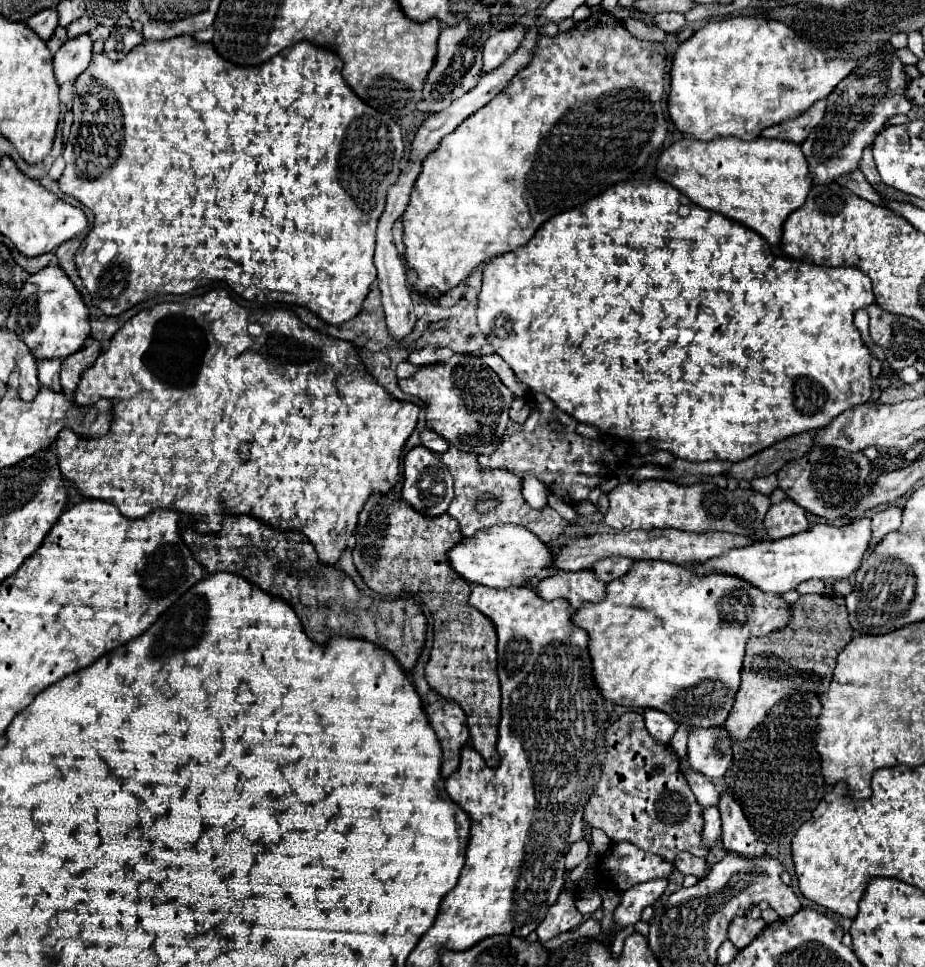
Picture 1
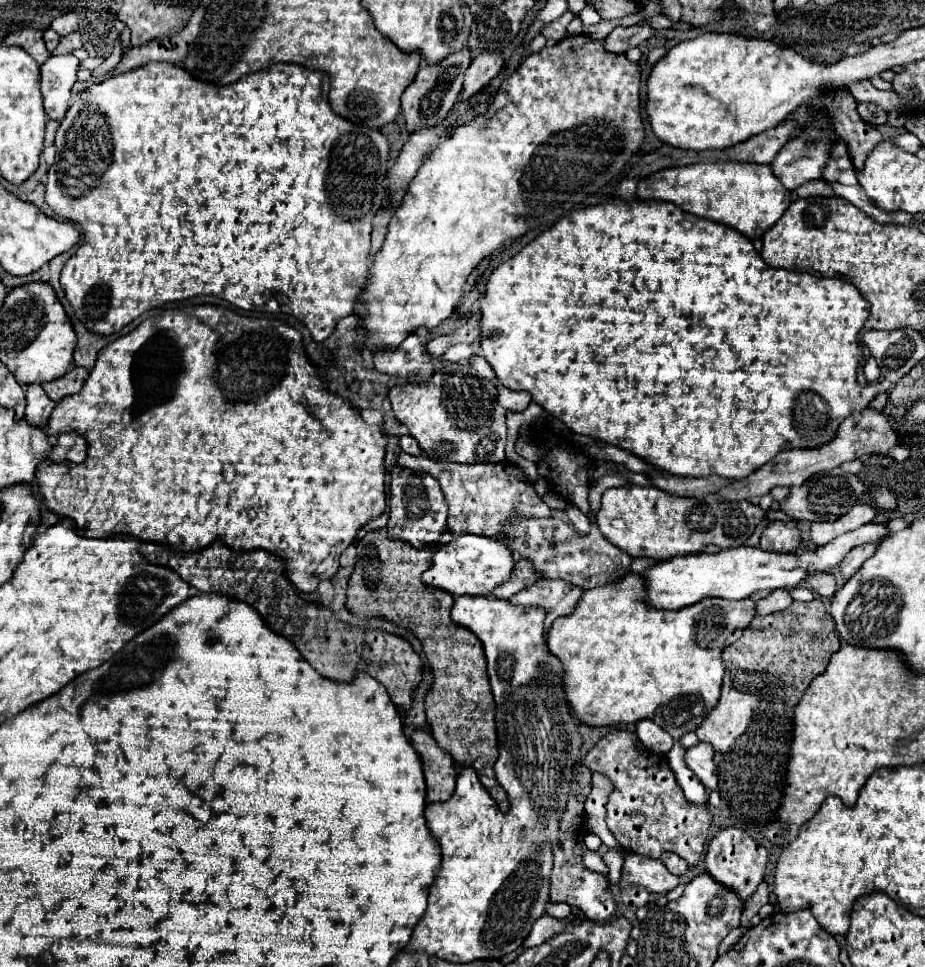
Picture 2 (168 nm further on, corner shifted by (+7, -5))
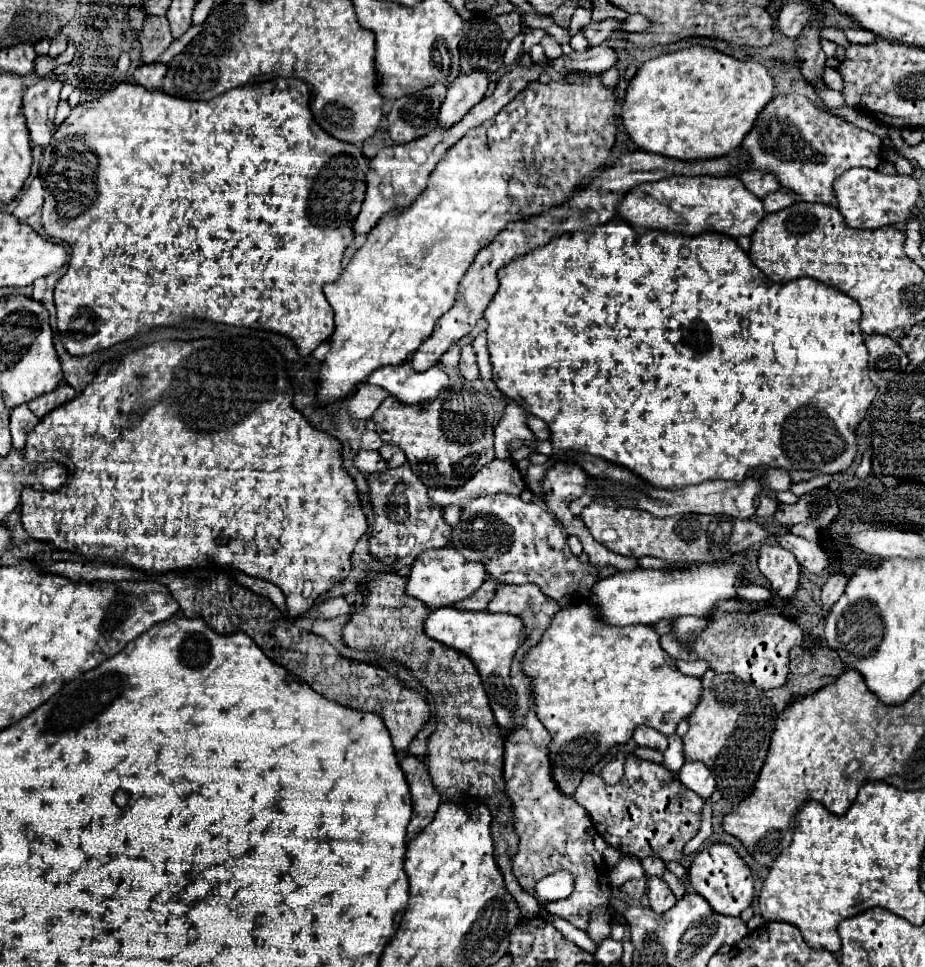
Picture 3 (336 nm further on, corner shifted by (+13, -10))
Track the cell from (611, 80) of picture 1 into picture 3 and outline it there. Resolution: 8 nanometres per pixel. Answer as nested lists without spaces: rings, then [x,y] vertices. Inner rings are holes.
[[[579,74],[575,76],[575,82],[569,80],[561,80],[561,82],[549,82],[549,84],[541,84],[541,82],[529,82],[525,90],[521,90],[497,116],[493,116],[491,120],[487,120],[485,124],[469,130],[453,148],[447,150],[445,158],[437,164],[437,168],[433,170],[433,174],[429,176],[429,184],[427,188],[417,196],[417,200],[403,208],[403,212],[389,212],[387,216],[383,216],[377,222],[377,228],[369,232],[367,242],[363,244],[363,248],[355,254],[355,258],[349,262],[349,266],[343,270],[341,278],[337,282],[325,284],[323,292],[335,312],[335,332],[331,336],[331,352],[327,354],[327,358],[323,360],[321,372],[319,372],[319,384],[317,384],[317,398],[323,404],[329,404],[337,398],[345,398],[347,394],[351,394],[351,390],[355,390],[357,384],[361,384],[373,370],[381,368],[381,366],[395,366],[401,364],[401,360],[411,358],[411,354],[419,348],[419,344],[431,336],[437,320],[453,306],[455,302],[455,294],[457,294],[457,286],[461,276],[465,274],[465,270],[469,268],[469,264],[473,262],[475,254],[487,246],[507,224],[511,222],[519,222],[519,220],[529,220],[535,214],[543,214],[549,212],[555,206],[565,204],[573,194],[579,192],[579,188],[583,188],[587,180],[591,180],[599,168],[603,168],[609,160],[611,148],[615,146],[617,140],[617,124],[615,124],[615,106],[617,106],[617,92],[615,88],[607,88],[601,82],[601,74]]]

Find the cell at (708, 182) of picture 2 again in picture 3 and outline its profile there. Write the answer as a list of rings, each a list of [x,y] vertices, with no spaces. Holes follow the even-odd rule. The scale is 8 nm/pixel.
[[[673,176],[639,184],[619,206],[619,216],[637,228],[665,228],[667,232],[721,232],[733,238],[751,236],[765,216],[763,200],[741,184],[737,176]]]

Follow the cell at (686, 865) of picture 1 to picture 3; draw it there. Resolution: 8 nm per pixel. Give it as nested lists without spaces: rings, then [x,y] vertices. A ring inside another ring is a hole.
[[[645,858],[641,860],[641,866],[645,870],[645,874],[651,874],[651,876],[663,876],[665,874],[665,862],[661,858]]]

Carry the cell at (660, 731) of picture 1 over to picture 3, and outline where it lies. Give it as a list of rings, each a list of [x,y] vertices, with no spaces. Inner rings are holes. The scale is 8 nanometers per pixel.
[[[637,726],[633,732],[633,740],[637,746],[647,746],[647,748],[653,748],[659,752],[667,750],[667,736],[653,728],[647,728],[647,726]]]

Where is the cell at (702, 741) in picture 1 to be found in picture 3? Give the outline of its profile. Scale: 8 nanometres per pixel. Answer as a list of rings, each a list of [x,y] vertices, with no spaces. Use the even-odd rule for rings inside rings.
[[[685,762],[679,770],[679,780],[701,798],[709,798],[715,790],[715,780],[703,762]]]

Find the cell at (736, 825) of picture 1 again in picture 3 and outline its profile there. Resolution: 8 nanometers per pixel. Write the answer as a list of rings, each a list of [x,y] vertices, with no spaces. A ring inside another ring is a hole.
[[[715,842],[705,846],[689,868],[689,882],[697,894],[701,894],[713,910],[725,916],[739,916],[753,900],[753,874],[747,862],[737,854],[731,844]]]

